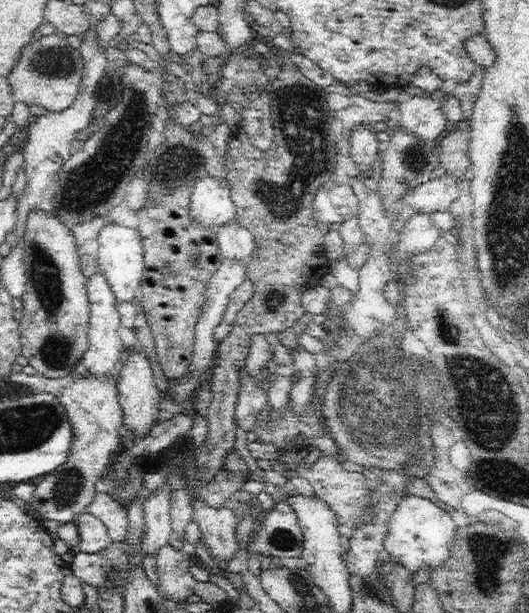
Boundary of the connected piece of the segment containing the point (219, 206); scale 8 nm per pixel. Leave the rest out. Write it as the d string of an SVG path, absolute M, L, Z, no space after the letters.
M199 177L192 187L190 215L196 223L220 228L236 219L235 203L226 178Z

